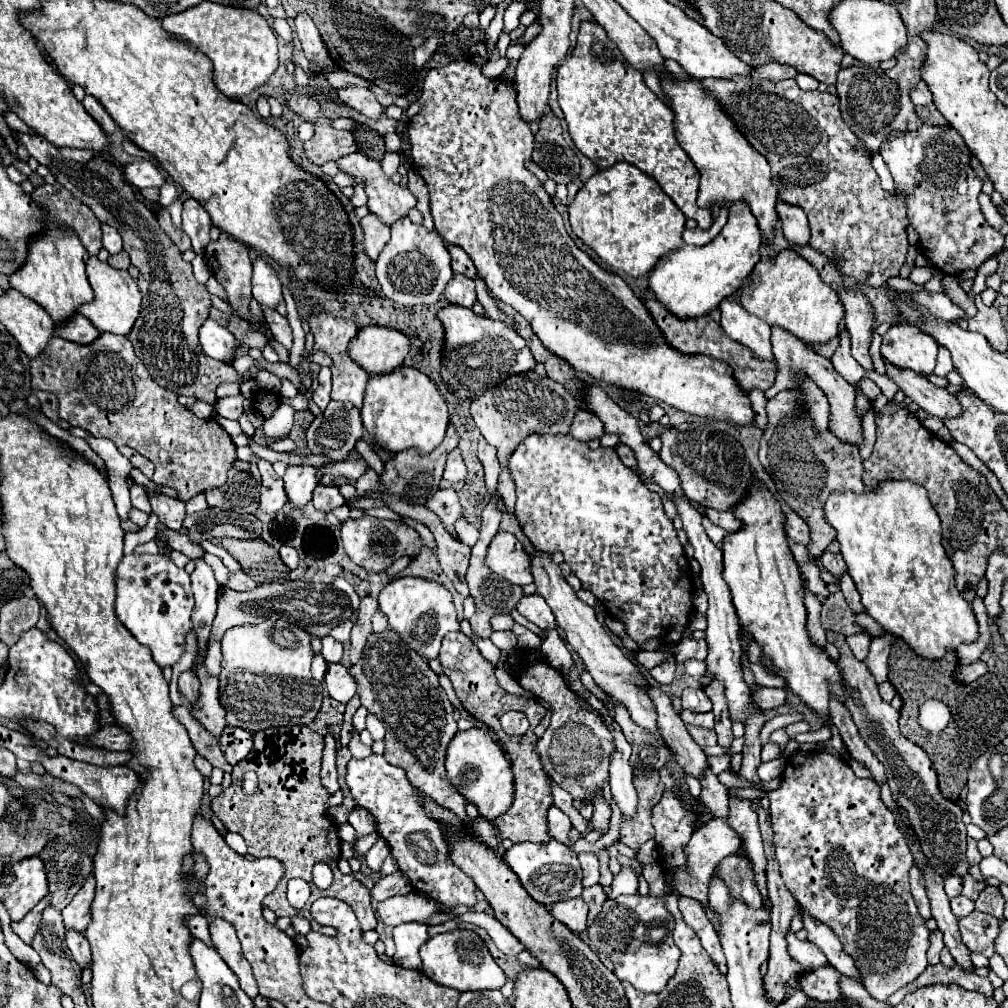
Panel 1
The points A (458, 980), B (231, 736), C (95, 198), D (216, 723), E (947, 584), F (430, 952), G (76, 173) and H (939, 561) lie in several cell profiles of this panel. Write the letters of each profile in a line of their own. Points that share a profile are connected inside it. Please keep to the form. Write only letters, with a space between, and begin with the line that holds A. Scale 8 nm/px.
A F
B
C G
D
E H

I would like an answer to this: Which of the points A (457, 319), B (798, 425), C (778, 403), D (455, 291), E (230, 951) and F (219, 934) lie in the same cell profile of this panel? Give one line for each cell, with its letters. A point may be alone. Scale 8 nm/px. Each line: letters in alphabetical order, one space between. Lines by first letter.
A
B C
D
E F

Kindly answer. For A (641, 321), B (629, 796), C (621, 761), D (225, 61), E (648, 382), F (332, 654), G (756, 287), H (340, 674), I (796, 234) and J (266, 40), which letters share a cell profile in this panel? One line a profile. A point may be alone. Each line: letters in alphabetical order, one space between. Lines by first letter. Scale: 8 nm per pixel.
A E
B C
D J
F
G
H
I

